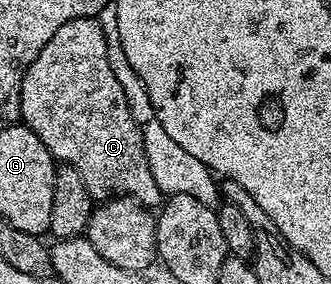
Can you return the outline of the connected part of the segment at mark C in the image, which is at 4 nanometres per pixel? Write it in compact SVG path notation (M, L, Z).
M98 18L71 19L71 23L63 23L63 27L59 27L59 31L55 31L55 35L51 35L51 39L47 39L47 47L43 47L43 51L39 51L39 55L35 55L31 67L27 67L27 71L23 75L20 120L31 131L35 131L35 135L39 135L43 147L47 147L49 154L60 164L75 167L75 171L79 171L79 175L83 175L83 183L87 183L87 191L93 196L94 202L104 203L115 197L132 197L134 201L138 201L146 207L157 207L162 204L161 188L155 183L155 175L151 175L151 167L147 163L147 151L143 143L141 127L131 115L127 95L123 95L123 87L119 87L119 79L115 79L115 71L111 71L111 63L107 59L107 39L103 35L103 27Z

